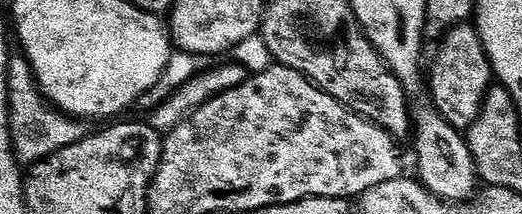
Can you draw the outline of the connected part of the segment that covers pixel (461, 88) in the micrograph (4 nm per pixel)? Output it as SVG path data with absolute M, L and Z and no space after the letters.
M461 23L447 31L440 40L442 48L434 59L434 68L429 68L428 79L434 82L434 91L438 94L436 106L438 112L448 120L451 125L459 129L469 129L476 121L482 108L482 102L489 93L494 71L490 67L490 59L478 35L477 26L470 23Z

